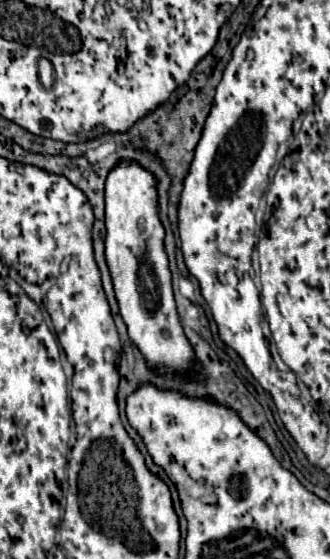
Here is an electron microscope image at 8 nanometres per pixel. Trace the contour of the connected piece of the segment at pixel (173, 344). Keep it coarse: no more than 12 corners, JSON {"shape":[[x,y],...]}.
{"shape":[[106,178],[106,262],[132,342],[192,368],[174,304],[158,180]]}

